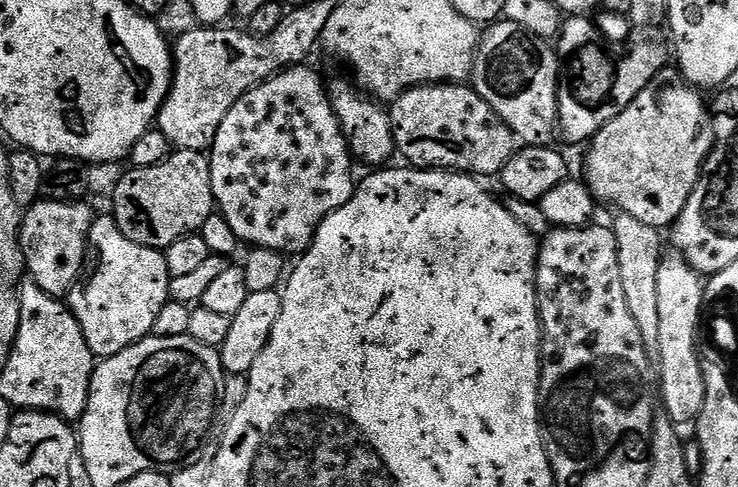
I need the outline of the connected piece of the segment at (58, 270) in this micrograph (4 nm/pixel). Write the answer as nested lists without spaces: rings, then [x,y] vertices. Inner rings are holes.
[[[41,198],[23,213],[20,222],[20,253],[24,256],[27,275],[38,287],[46,290],[46,294],[57,298],[67,297],[81,279],[80,271],[83,268],[85,271],[88,254],[88,231],[94,219],[94,212],[91,212],[86,205],[87,203],[84,202]]]

